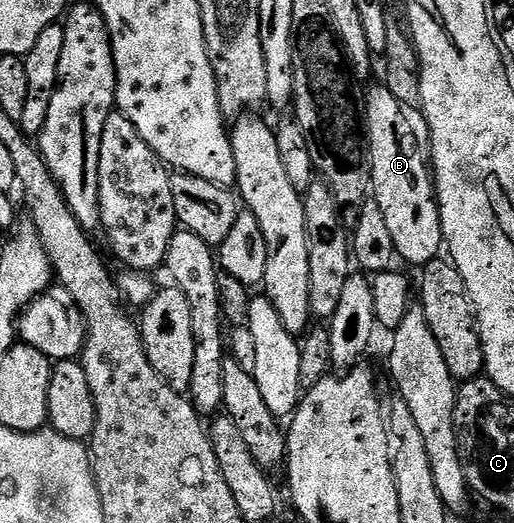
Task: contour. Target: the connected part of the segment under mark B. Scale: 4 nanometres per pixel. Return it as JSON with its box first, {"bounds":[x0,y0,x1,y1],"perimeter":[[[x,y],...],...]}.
{"bounds":[365,87,445,265],"perimeter":[[[370,87],[365,98],[365,121],[373,171],[371,199],[379,202],[379,210],[383,210],[391,242],[395,242],[396,255],[409,264],[427,265],[442,255],[445,235],[437,205],[431,156],[426,148],[429,127],[425,113],[420,108],[399,102],[387,87]]]}

